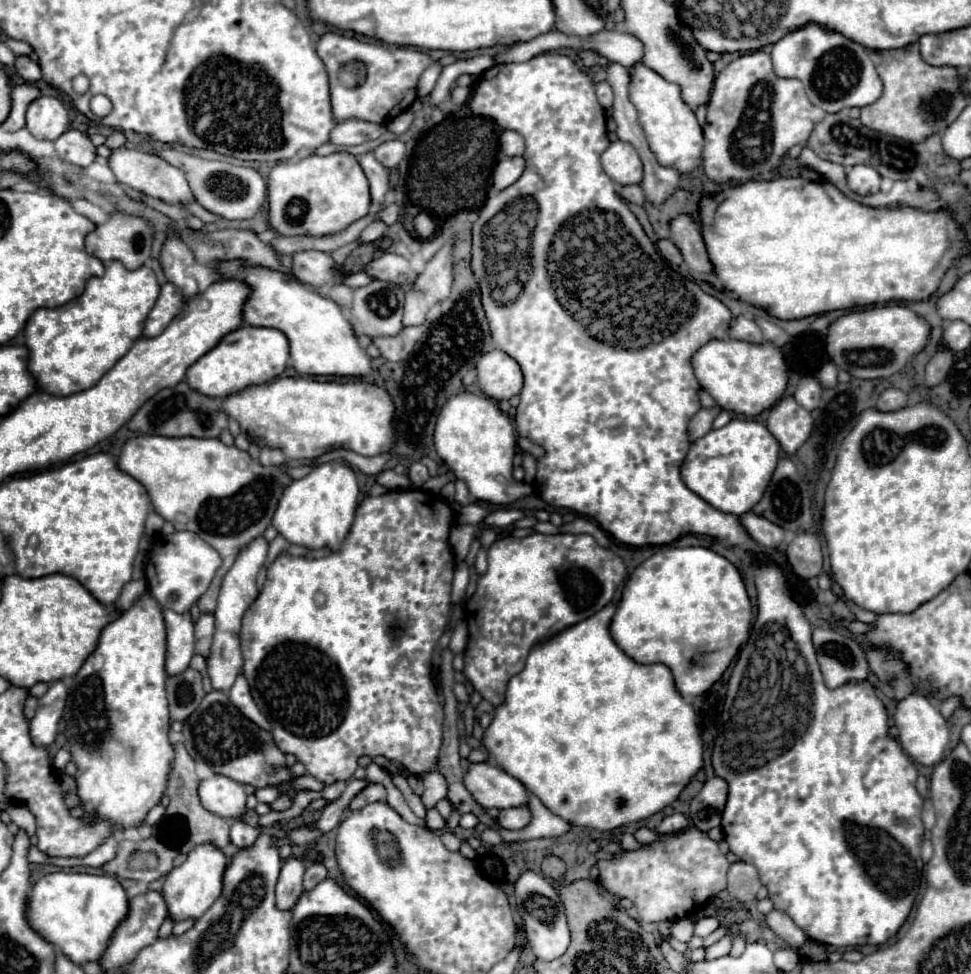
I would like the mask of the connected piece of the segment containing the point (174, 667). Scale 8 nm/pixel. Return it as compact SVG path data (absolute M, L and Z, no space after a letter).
M164 610L166 634L168 634L168 654L166 654L166 672L182 674L194 656L194 624L190 612L176 614Z

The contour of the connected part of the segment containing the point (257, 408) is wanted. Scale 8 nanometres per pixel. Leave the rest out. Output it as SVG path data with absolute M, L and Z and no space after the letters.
M276 378L262 386L248 386L222 398L222 412L240 424L240 430L260 448L280 448L286 458L312 460L334 448L348 448L362 456L388 452L394 444L394 404L384 388L368 382L318 382L306 378Z

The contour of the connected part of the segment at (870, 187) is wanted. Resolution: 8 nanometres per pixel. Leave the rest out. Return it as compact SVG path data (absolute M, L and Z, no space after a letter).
M854 166L848 172L848 186L854 194L866 196L880 190L880 174L872 166Z

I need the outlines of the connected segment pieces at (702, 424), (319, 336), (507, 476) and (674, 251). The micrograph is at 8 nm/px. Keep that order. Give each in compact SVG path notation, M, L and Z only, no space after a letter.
M714 406L714 408L700 408L698 414L696 414L696 416L690 420L690 424L688 424L688 436L690 436L690 440L694 442L694 440L702 438L704 434L708 434L710 428L712 428L714 418L716 418L720 412L722 412L720 406Z
M240 260L220 264L218 272L224 278L238 278L250 286L252 292L244 304L244 322L250 326L268 326L284 332L290 340L290 362L298 374L350 378L372 374L370 356L358 344L350 322L330 298L322 298L312 288L288 278L286 274L260 266L250 268Z
M470 390L458 392L446 400L434 428L434 448L458 480L464 480L470 496L490 504L512 504L532 492L530 484L518 484L512 478L512 460L516 450L516 430L498 404Z
M660 240L658 242L658 250L660 250L660 254L668 260L668 262L672 262L672 264L684 264L684 258L680 258L682 254L680 254L680 250L678 250L678 246L674 246L674 242L670 242L670 240Z

